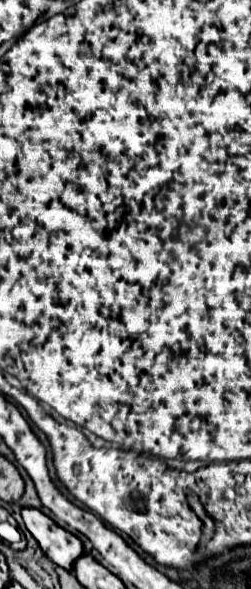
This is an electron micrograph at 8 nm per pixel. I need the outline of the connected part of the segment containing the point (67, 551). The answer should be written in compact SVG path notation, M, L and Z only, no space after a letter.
M22 508L22 518L28 532L38 540L44 554L64 570L72 570L76 558L84 554L78 536L60 528L50 516L36 508Z

